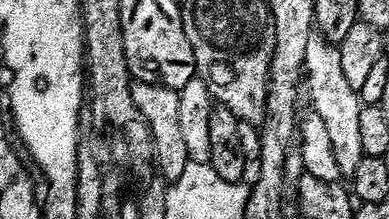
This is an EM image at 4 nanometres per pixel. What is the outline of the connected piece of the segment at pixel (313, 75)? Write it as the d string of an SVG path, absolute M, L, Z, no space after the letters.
M314 33L306 41L306 57L304 70L306 74L306 89L308 85L308 99L311 110L322 117L323 123L330 136L334 149L334 157L338 160L341 176L351 177L358 161L365 155L362 149L362 129L358 126L358 113L361 109L360 92L346 82L342 73L342 59L337 44L328 42L323 34Z

